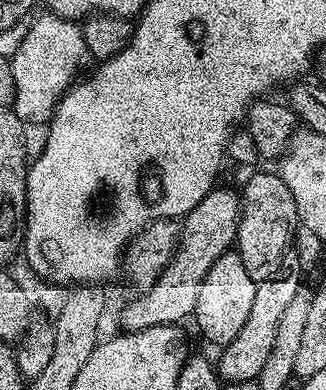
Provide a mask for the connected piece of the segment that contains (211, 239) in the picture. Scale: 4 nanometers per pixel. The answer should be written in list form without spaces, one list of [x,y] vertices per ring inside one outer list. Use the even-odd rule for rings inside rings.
[[[218,186],[216,189],[209,192],[207,197],[203,197],[203,201],[199,201],[199,205],[195,207],[195,209],[188,211],[187,214],[183,217],[183,230],[180,232],[180,244],[176,249],[175,258],[173,258],[166,268],[164,272],[160,275],[157,281],[155,281],[152,288],[146,290],[144,293],[141,293],[138,299],[133,299],[129,304],[126,305],[125,308],[121,311],[121,323],[126,332],[131,331],[142,331],[143,329],[147,329],[148,327],[172,327],[174,325],[184,324],[184,319],[187,320],[192,316],[193,310],[195,309],[195,305],[199,301],[199,289],[203,285],[203,281],[207,277],[207,273],[211,273],[211,267],[213,262],[220,258],[221,255],[224,255],[226,251],[230,250],[237,242],[237,226],[239,225],[239,221],[241,220],[241,197],[240,194],[236,190],[228,191],[227,188]]]

